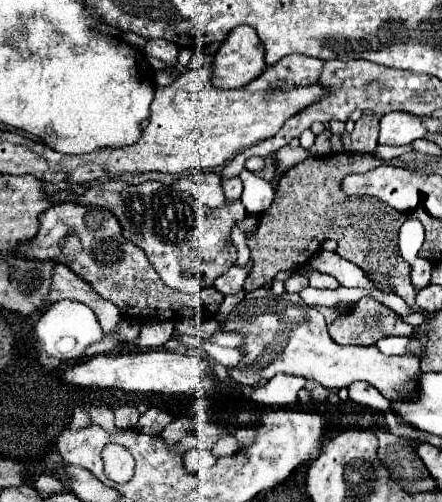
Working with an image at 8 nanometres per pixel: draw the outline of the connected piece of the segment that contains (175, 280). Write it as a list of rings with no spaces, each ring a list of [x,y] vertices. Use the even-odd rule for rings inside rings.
[[[120,181],[94,183],[82,197],[72,195],[70,191],[58,191],[52,195],[52,201],[76,201],[82,205],[98,205],[110,209],[118,217],[124,229],[124,237],[146,251],[160,279],[168,287],[184,293],[194,293],[202,287],[210,287],[218,275],[234,265],[236,249],[230,241],[230,229],[246,215],[246,209],[240,201],[234,201],[230,207],[210,209],[208,205],[186,201],[186,191],[156,181],[146,181],[140,185],[126,185]],[[212,227],[222,229],[212,235]]]

